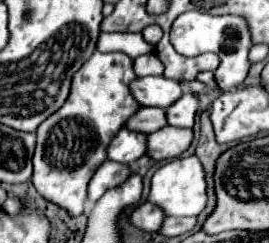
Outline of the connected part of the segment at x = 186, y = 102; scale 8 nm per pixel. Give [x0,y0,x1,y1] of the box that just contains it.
[166,91,198,129]

